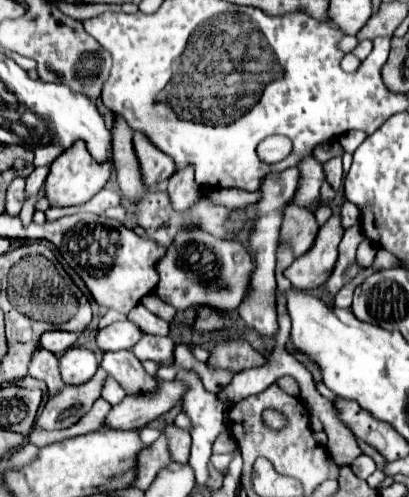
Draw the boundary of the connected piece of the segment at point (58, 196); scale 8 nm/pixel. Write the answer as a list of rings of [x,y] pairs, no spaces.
[[[76,142],[50,164],[50,174],[46,178],[46,198],[54,206],[84,204],[106,186],[112,170],[114,170],[114,162],[98,162],[96,158],[92,158],[84,142]]]

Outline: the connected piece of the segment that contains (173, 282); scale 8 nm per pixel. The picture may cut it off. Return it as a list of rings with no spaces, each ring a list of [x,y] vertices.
[[[180,232],[174,246],[168,248],[162,262],[158,262],[160,282],[156,292],[168,304],[184,310],[188,306],[210,304],[220,310],[236,310],[248,292],[252,256],[236,240],[220,240],[204,232]]]

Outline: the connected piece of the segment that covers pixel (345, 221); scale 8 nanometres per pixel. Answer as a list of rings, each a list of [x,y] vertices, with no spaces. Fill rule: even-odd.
[[[346,201],[341,207],[340,216],[344,228],[360,223],[360,210],[349,201]]]

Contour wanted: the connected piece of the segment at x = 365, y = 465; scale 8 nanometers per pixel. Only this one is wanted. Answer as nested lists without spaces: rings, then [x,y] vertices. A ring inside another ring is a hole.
[[[362,454],[362,456],[358,456],[358,458],[350,464],[350,468],[352,468],[352,472],[354,472],[358,478],[366,480],[366,478],[376,470],[376,464],[374,464],[374,460],[372,460],[370,456]]]

